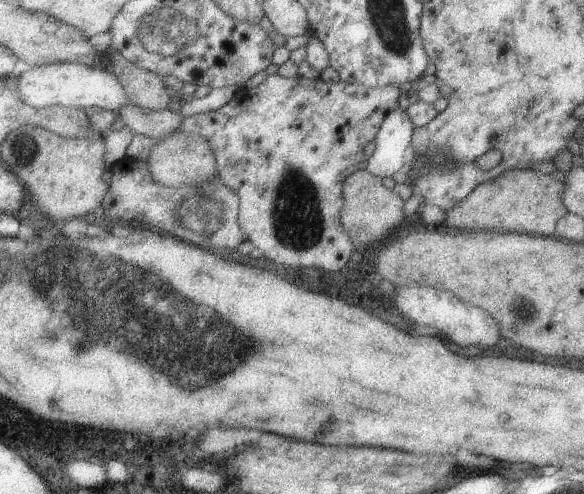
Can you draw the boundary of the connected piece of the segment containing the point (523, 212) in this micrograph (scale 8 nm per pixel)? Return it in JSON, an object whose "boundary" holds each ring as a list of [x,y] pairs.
{"boundary":[[[532,168],[506,170],[492,180],[477,184],[454,208],[444,212],[442,227],[472,231],[528,232],[540,236],[555,234],[555,223],[567,213],[562,204],[562,181]]]}

